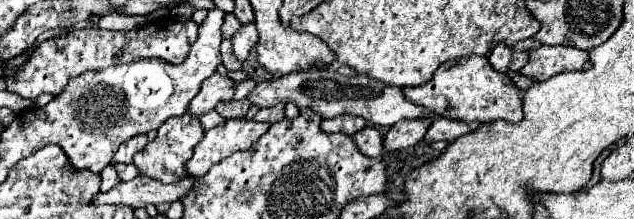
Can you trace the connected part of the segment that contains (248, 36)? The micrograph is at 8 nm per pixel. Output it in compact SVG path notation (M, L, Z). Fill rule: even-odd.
M246 24L238 30L238 34L232 38L234 42L234 56L244 62L248 58L248 52L250 48L258 42L258 32L256 32L256 26L254 24Z

